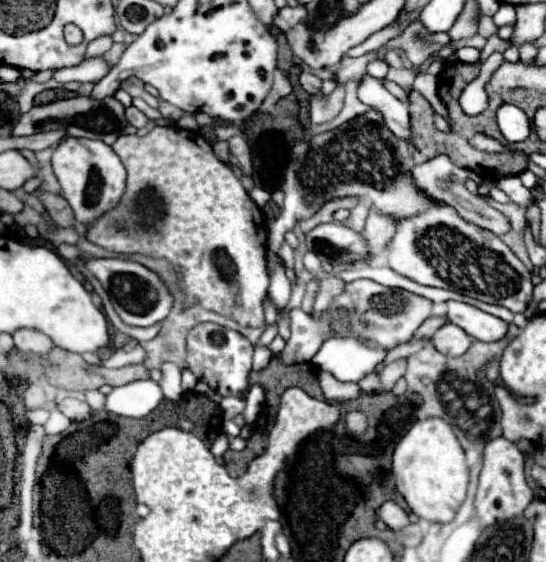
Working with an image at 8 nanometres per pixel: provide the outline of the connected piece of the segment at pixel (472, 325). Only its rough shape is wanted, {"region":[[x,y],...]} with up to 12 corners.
{"region":[[459,301],[447,319],[477,341],[499,341],[505,321]]}

